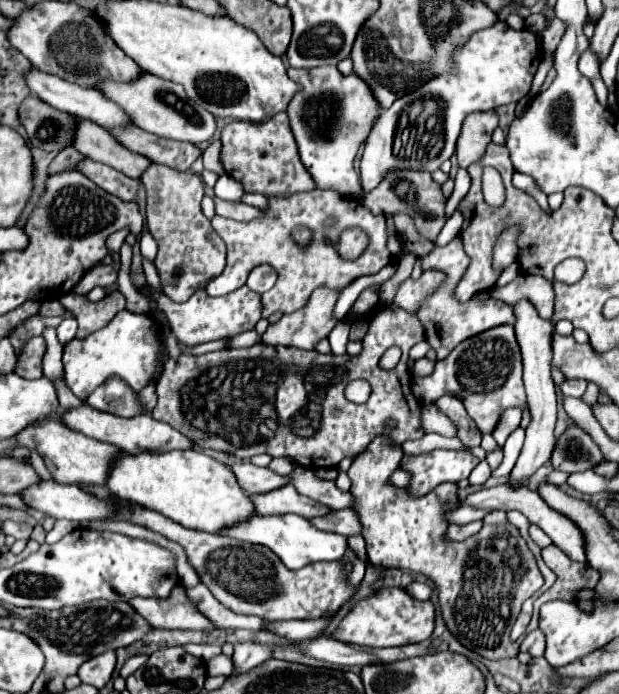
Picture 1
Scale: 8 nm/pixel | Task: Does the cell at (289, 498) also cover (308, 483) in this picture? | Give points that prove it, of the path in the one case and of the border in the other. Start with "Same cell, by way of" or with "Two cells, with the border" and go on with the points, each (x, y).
Two cells, with the border (292, 483), (296, 490), (300, 491), (300, 494), (308, 496), (308, 498), (331, 509)

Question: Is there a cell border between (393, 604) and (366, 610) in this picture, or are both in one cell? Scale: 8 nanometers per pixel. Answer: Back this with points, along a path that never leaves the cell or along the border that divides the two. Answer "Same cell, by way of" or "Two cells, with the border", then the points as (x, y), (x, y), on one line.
Same cell, by way of (367, 605)

